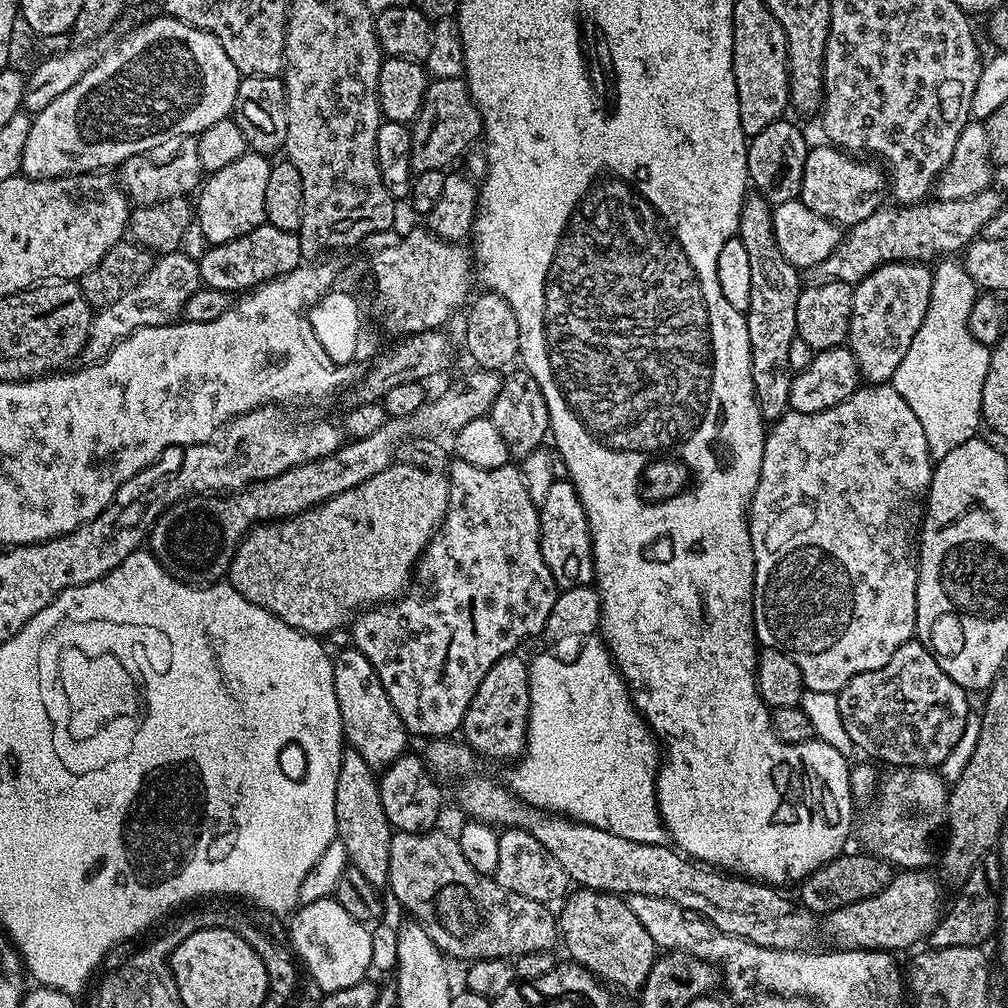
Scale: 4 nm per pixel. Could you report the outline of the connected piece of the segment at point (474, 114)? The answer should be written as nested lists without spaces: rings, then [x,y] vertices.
[[[464,78],[433,79],[422,98],[420,113],[412,121],[412,154],[413,173],[426,170],[444,170],[461,159],[469,148],[481,139],[484,123],[476,101],[472,99],[468,89],[468,81]]]

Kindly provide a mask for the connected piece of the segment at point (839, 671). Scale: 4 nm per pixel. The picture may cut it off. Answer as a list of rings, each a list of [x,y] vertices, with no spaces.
[[[891,383],[861,386],[856,389],[856,393],[846,402],[842,402],[830,410],[822,410],[818,414],[802,414],[801,412],[789,410],[767,429],[764,438],[764,449],[762,450],[760,481],[752,495],[752,506],[748,509],[748,529],[750,530],[752,549],[754,550],[752,626],[757,641],[763,647],[782,650],[782,654],[794,658],[794,666],[798,666],[798,670],[802,670],[804,687],[807,691],[822,690],[823,692],[839,693],[840,689],[846,686],[846,682],[850,678],[854,678],[863,672],[878,670],[882,666],[886,666],[886,662],[890,662],[890,658],[894,658],[894,654],[902,645],[908,643],[909,640],[916,636],[916,591],[918,590],[918,582],[920,581],[920,566],[918,563],[920,558],[920,525],[924,522],[924,505],[928,502],[928,487],[932,481],[933,467],[934,461],[931,454],[928,453],[928,447],[926,446],[926,433],[923,432],[922,426],[918,423],[918,417],[914,414],[914,410],[910,410],[910,406],[906,406],[906,398],[902,398],[902,394],[898,394],[898,390],[894,390]]]

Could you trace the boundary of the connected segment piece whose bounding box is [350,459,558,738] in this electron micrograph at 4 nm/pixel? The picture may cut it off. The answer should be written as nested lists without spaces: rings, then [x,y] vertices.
[[[453,459],[446,469],[446,475],[448,477],[446,514],[436,533],[432,536],[432,541],[416,561],[414,579],[409,583],[406,591],[396,599],[361,611],[350,624],[350,629],[352,628],[351,643],[359,652],[366,654],[370,666],[374,666],[394,710],[398,710],[398,718],[402,718],[404,729],[412,738],[416,738],[416,736],[448,738],[461,731],[464,715],[470,706],[470,698],[474,698],[482,678],[486,678],[486,670],[490,670],[490,666],[494,666],[494,662],[498,662],[498,658],[513,655],[519,649],[516,647],[523,640],[528,640],[531,636],[536,635],[539,637],[543,633],[544,627],[548,625],[550,610],[554,610],[558,591],[554,578],[542,558],[540,513],[537,505],[532,503],[530,494],[526,494],[526,482],[522,478],[519,467],[515,463],[509,462],[494,470],[482,470],[482,466],[470,466],[470,462]]]

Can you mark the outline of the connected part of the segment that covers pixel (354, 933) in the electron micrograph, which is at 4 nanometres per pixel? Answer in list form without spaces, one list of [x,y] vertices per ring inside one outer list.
[[[335,898],[310,902],[309,904],[297,907],[292,920],[292,944],[296,947],[295,955],[308,967],[310,980],[317,984],[324,994],[346,990],[346,986],[354,986],[359,980],[369,975],[368,967],[372,964],[372,936],[367,932],[361,921],[355,920]]]

